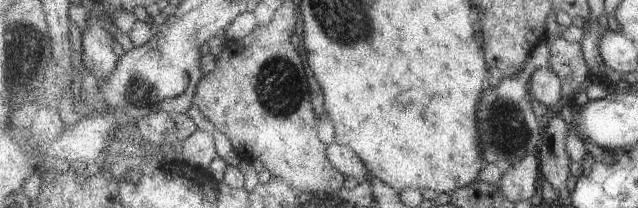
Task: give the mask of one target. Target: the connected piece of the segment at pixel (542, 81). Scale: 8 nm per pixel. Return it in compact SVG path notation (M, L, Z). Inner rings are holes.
M544 66L533 76L531 94L550 108L560 107L564 97L563 86L560 76L552 70L552 67Z

